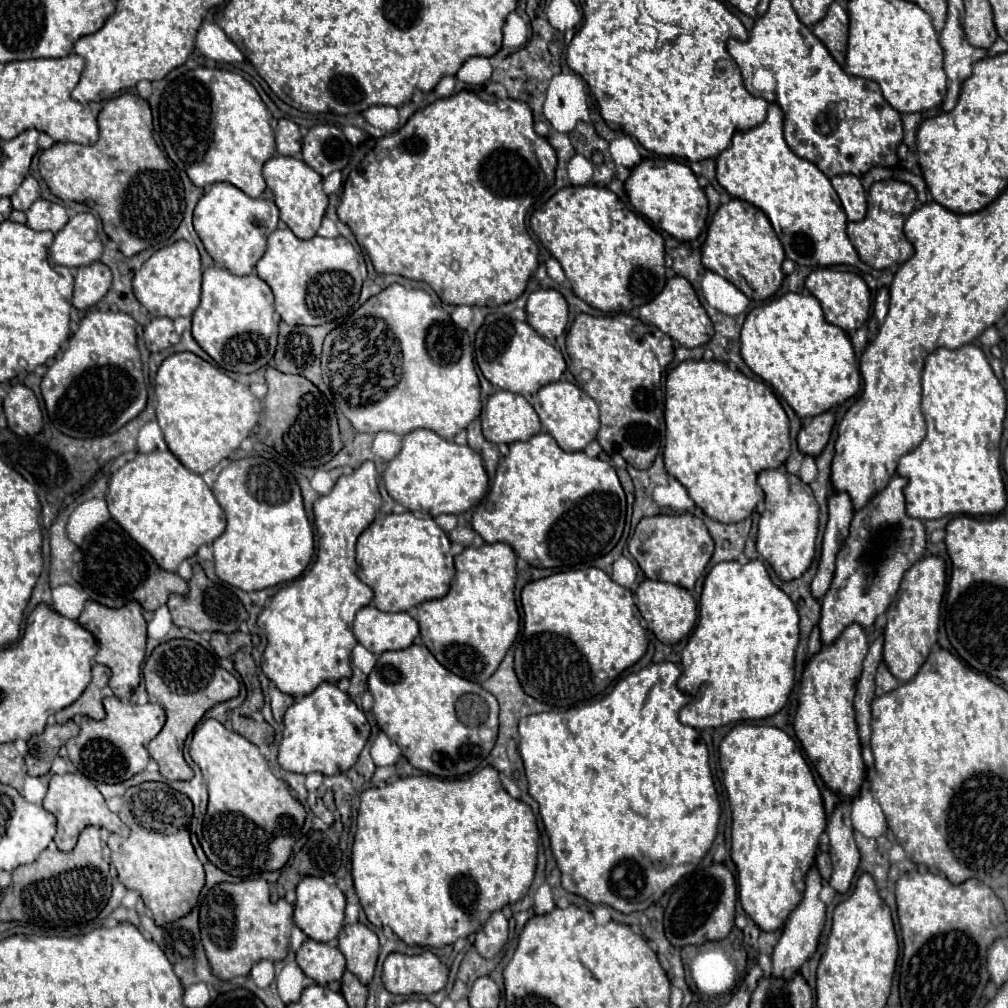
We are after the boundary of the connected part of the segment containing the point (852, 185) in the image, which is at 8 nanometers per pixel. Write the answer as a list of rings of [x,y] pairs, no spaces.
[[[842,174],[832,178],[832,186],[840,196],[848,220],[862,220],[866,216],[866,192],[860,180],[852,174]]]

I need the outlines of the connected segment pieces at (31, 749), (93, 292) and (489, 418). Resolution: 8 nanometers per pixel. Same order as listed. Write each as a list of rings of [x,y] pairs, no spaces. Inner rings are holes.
[[[68,720],[66,724],[58,726],[46,726],[46,730],[38,736],[32,736],[28,740],[28,754],[26,754],[26,766],[30,776],[42,776],[50,772],[52,760],[58,756],[58,750],[62,744],[66,744],[70,738],[78,734],[78,726]]]
[[[94,262],[90,266],[80,266],[74,276],[74,298],[72,304],[78,310],[94,306],[110,288],[112,272],[106,264]]]
[[[506,390],[488,398],[479,418],[484,438],[494,444],[530,440],[540,432],[540,418],[526,398]]]

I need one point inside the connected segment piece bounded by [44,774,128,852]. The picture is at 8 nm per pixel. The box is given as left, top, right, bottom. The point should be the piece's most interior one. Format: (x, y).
(72, 798)

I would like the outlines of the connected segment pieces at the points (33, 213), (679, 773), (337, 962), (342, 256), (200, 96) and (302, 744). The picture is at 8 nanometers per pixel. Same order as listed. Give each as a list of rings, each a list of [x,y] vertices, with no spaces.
[[[36,200],[30,210],[26,212],[28,222],[26,226],[32,230],[50,230],[50,232],[58,232],[64,228],[64,224],[68,222],[68,214],[64,210],[64,206],[56,204],[56,202],[48,202],[48,200]]]
[[[660,662],[652,664],[648,668],[642,668],[640,672],[632,672],[622,676],[612,692],[604,696],[602,700],[580,706],[580,708],[570,708],[566,712],[542,712],[542,714],[532,714],[520,720],[520,756],[524,762],[524,772],[528,778],[528,790],[530,796],[538,802],[540,806],[540,816],[546,826],[546,832],[550,836],[550,848],[556,858],[558,870],[562,872],[562,888],[586,898],[588,902],[594,904],[608,904],[614,910],[622,914],[632,914],[636,910],[644,910],[648,906],[648,900],[652,896],[662,896],[668,888],[672,888],[682,876],[690,874],[700,860],[706,856],[710,850],[716,832],[718,832],[718,820],[720,820],[720,804],[716,796],[716,788],[712,782],[712,772],[708,766],[708,748],[700,736],[698,730],[684,726],[678,720],[678,712],[690,702],[686,694],[682,694],[676,686],[680,678],[680,670],[672,662]]]
[[[306,940],[296,952],[296,962],[308,978],[312,978],[316,984],[326,986],[342,978],[346,960],[336,946],[316,940]]]
[[[284,228],[268,236],[268,248],[256,264],[256,274],[272,288],[276,312],[286,324],[320,326],[354,308],[364,282],[364,256],[342,236],[300,240]]]
[[[218,68],[190,70],[166,86],[160,100],[160,140],[168,158],[180,170],[184,170],[196,186],[204,188],[214,182],[228,182],[252,198],[262,196],[266,188],[266,182],[262,178],[262,166],[276,152],[270,112],[264,106],[256,88],[242,76]]]
[[[324,682],[312,694],[298,698],[284,716],[282,742],[278,746],[278,764],[294,774],[318,772],[336,776],[350,770],[370,736],[370,724],[354,700],[340,692],[336,684]]]

